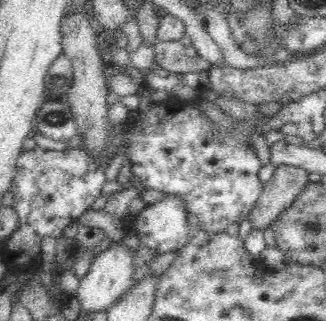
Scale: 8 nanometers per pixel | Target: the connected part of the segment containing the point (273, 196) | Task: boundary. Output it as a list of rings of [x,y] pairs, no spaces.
[[[277,166],[273,179],[263,184],[261,196],[250,213],[252,227],[263,231],[269,228],[271,223],[294,203],[309,183],[309,173],[301,167]]]

